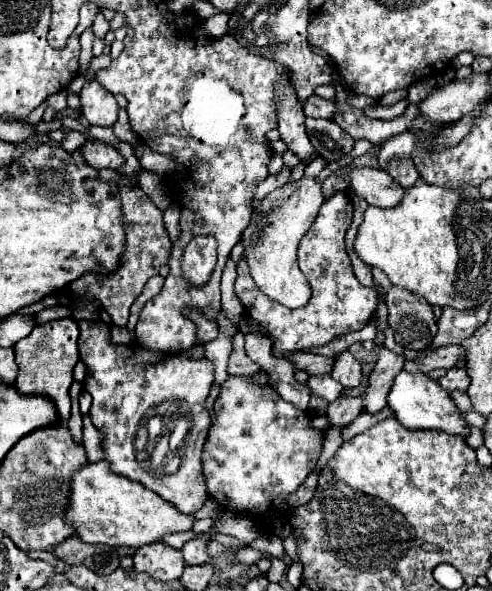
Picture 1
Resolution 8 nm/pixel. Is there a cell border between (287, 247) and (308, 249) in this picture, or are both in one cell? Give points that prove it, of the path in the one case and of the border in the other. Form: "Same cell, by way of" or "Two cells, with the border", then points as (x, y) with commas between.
Two cells, with the border (311, 289), (307, 278), (303, 275), (298, 264), (298, 248), (301, 239), (313, 226), (319, 211)

